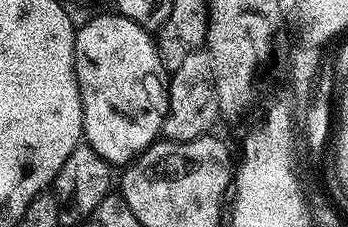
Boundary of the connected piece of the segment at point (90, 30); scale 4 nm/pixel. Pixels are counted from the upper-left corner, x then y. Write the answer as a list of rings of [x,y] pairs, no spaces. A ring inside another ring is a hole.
[[[93,16],[75,32],[75,78],[81,95],[83,140],[99,158],[111,166],[128,166],[158,139],[161,123],[169,106],[166,81],[161,80],[163,65],[158,52],[158,41],[145,29],[125,16]]]

